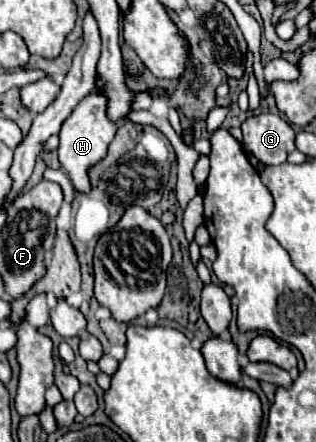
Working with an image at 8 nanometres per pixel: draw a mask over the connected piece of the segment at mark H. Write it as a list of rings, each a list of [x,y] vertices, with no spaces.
[[[89,94],[79,102],[79,106],[71,112],[71,118],[63,122],[63,128],[59,132],[59,164],[69,172],[69,178],[73,182],[73,188],[77,192],[89,192],[91,182],[89,182],[89,170],[107,156],[107,146],[113,140],[117,126],[107,118],[105,114],[107,102],[103,102],[101,94]]]

